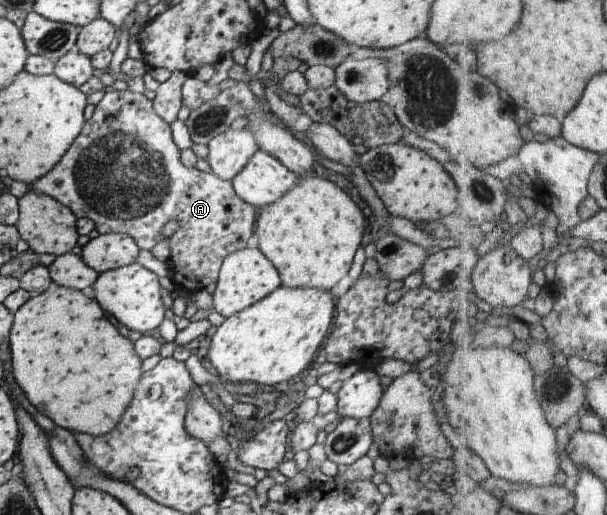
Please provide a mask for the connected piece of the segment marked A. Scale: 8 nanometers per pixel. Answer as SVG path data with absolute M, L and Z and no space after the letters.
M128 89L106 91L90 119L85 120L72 146L52 170L30 187L65 204L78 218L92 219L100 235L129 234L142 250L151 250L165 239L162 227L166 222L179 221L178 230L167 240L172 252L169 266L176 277L176 288L191 296L217 282L221 264L231 252L246 248L246 242L254 232L256 208L239 198L231 181L223 181L196 167L184 166L180 157L181 150L173 141L170 125L155 113L150 99Z

